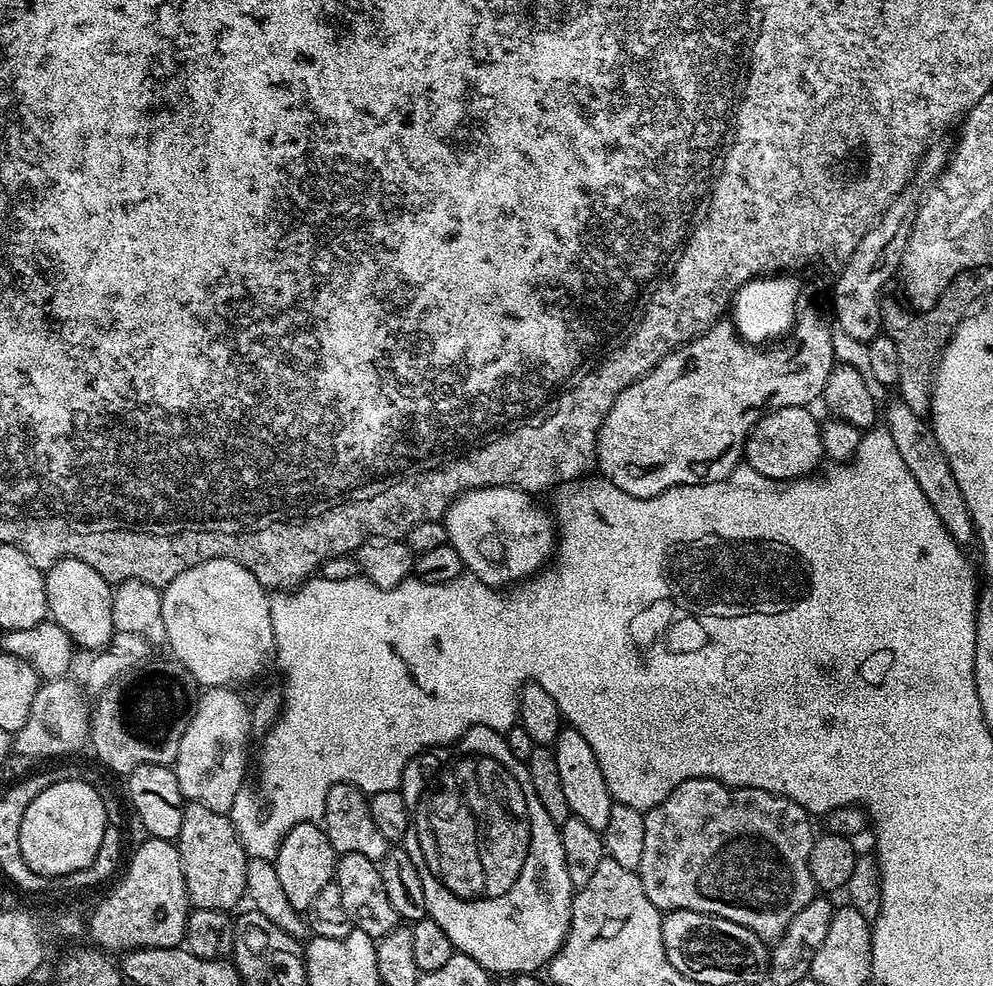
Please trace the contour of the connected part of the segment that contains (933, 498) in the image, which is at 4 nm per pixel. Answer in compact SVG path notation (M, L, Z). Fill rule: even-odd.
M893 398L888 404L888 409L883 409L882 420L885 420L886 431L890 438L894 438L894 446L898 446L898 454L902 454L902 462L906 462L906 470L914 474L914 482L926 494L930 506L934 506L934 512L941 522L946 526L948 533L956 539L961 546L973 543L976 528L972 524L972 515L966 506L966 498L962 498L962 490L958 490L958 482L950 470L950 462L938 446L938 438L934 438L931 427L922 421L921 413L910 410L906 402L899 398Z

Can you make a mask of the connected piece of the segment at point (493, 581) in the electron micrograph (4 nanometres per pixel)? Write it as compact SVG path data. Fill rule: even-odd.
M475 488L457 496L444 511L442 521L448 531L447 543L458 550L465 569L471 575L493 586L512 586L535 576L545 567L546 561L553 555L558 532L554 527L553 517L549 513L547 516L532 500L535 499L520 488Z

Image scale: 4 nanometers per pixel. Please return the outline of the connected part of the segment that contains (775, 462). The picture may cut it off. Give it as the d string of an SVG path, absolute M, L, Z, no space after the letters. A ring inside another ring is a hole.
M790 406L765 414L752 427L748 441L744 443L743 459L746 461L747 467L753 468L755 472L771 480L799 480L813 475L821 467L821 465L819 466L820 460L825 459L824 440L821 436L821 421L816 421L808 412L811 411L807 407Z

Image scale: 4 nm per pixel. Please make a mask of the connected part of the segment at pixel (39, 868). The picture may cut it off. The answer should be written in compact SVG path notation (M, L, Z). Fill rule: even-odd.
M79 778L58 781L34 798L22 817L21 828L22 858L26 858L30 870L49 878L68 878L94 862L94 854L102 846L102 834L110 826L100 795L101 789Z

